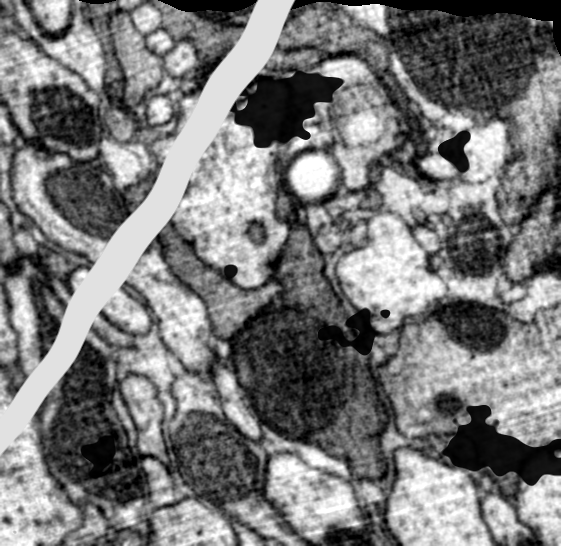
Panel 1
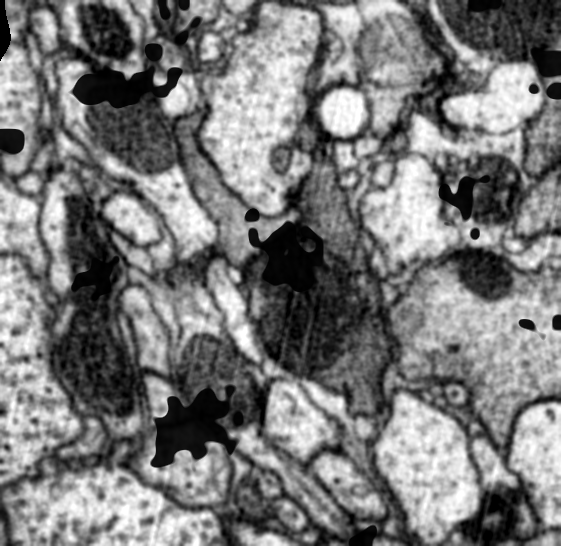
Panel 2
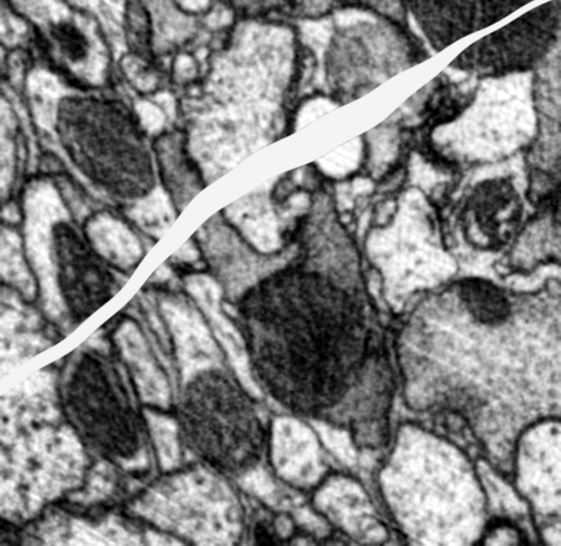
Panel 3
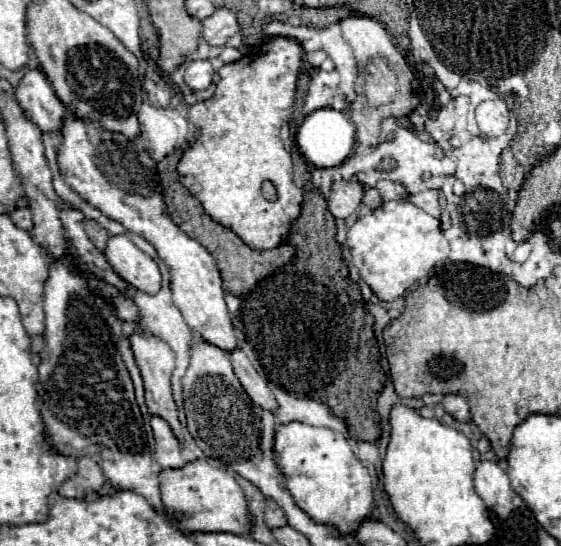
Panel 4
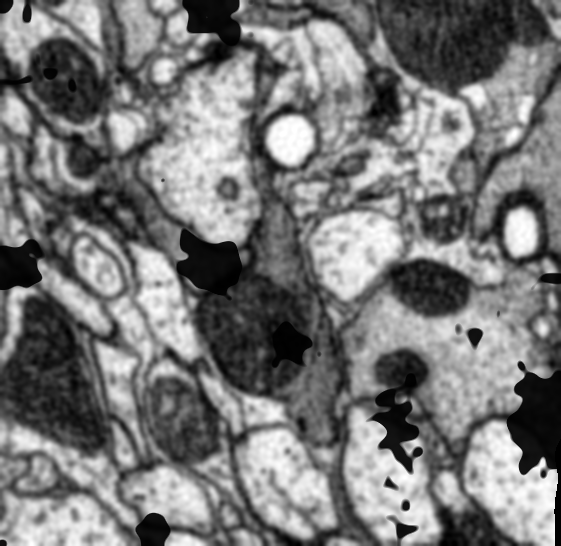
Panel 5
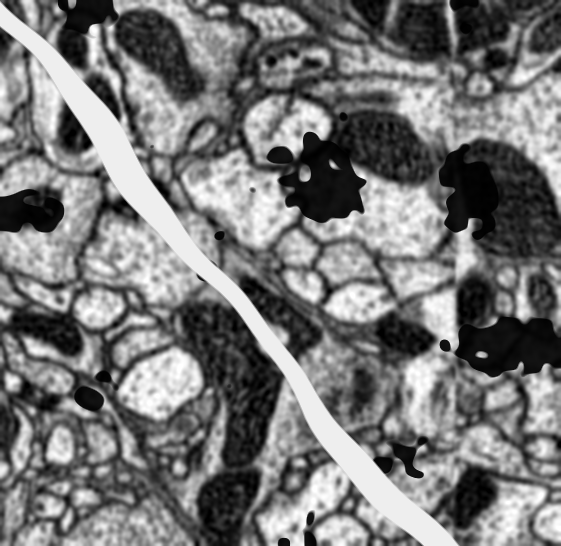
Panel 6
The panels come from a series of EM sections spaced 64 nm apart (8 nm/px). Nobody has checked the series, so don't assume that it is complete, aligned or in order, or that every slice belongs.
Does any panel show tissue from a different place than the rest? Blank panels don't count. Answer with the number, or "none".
6

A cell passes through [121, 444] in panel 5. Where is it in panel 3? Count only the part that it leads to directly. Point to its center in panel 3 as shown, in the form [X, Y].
[164, 429]

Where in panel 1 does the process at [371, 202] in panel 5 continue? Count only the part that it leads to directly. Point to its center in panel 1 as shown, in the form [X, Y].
[426, 238]

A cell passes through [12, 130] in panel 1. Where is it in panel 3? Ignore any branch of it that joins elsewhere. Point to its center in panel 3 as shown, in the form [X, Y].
[9, 28]

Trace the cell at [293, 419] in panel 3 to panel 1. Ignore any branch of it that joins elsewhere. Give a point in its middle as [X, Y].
[313, 502]

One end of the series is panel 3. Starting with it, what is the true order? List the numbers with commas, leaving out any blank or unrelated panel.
3, 2, 1, 4, 5

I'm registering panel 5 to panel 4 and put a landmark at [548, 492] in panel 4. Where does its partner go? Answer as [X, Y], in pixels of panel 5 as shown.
[503, 497]

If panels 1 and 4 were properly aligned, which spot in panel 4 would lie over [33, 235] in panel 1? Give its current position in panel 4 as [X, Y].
[71, 199]

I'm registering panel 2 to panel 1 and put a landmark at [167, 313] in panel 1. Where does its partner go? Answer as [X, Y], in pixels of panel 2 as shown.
[181, 234]

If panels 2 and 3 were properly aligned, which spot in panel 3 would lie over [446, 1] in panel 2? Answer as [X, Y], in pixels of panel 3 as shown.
[424, 15]

